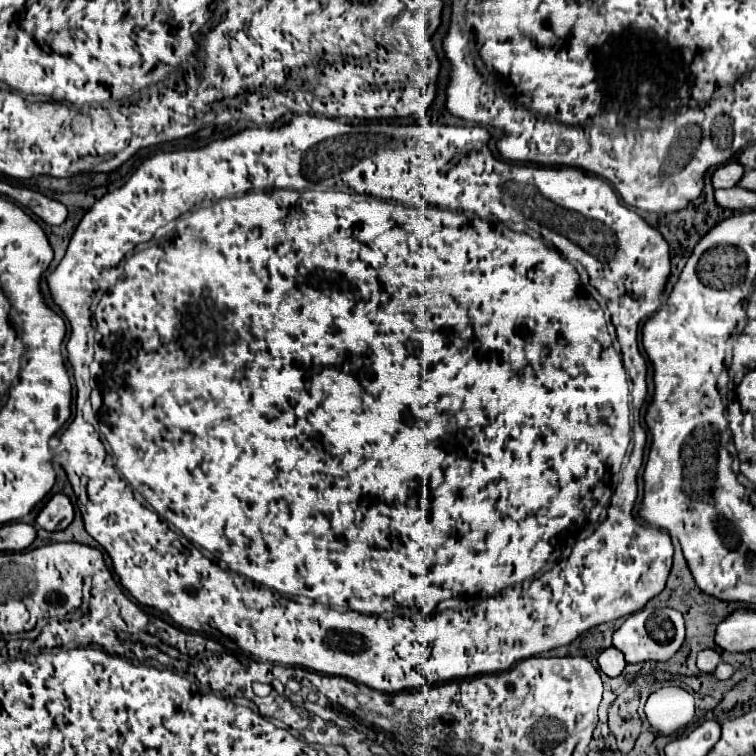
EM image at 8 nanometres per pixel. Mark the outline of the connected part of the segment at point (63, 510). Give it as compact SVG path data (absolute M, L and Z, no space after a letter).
M56 493L40 511L36 523L42 529L48 531L58 531L58 529L66 529L74 519L74 507L70 503L70 497L64 493Z

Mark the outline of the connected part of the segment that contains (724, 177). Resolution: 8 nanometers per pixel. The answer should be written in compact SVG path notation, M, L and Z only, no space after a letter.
M730 161L722 167L718 167L712 175L712 185L716 189L728 189L728 187L736 187L738 179L746 173L746 167L740 165L738 161Z

